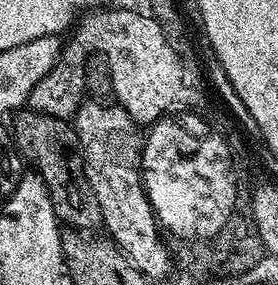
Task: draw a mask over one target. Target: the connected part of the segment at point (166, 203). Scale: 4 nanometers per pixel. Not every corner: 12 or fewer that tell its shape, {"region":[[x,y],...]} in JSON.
{"region":[[194,111],[142,141],[161,232],[214,233],[233,193],[228,152]]}

